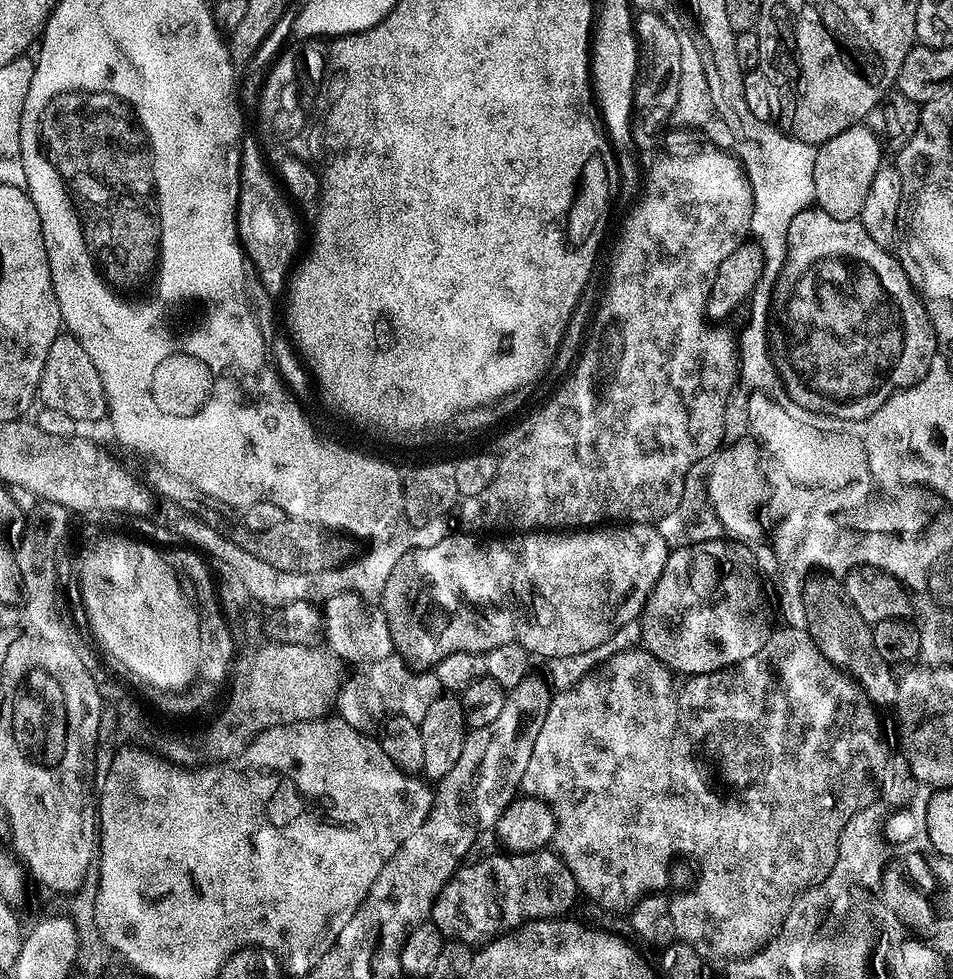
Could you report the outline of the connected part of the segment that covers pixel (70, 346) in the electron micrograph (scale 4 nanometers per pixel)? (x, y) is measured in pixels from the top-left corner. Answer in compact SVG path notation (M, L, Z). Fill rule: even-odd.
M70 334L54 338L54 346L50 346L50 354L46 356L46 370L42 374L38 396L43 407L66 410L66 414L77 422L105 419L106 416L98 366L90 362L90 354L86 354L86 350L82 350L82 346Z

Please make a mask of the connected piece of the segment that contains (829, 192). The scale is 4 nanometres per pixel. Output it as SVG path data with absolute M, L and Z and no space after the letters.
M863 123L842 130L842 134L819 145L814 162L814 194L818 207L834 218L859 220L862 205L866 203L866 193L870 191L870 182L874 182L874 174L878 174L882 166L880 152L882 145L879 138Z

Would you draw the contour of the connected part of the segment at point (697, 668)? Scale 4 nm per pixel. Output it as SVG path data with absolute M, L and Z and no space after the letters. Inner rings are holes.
M714 540L706 541L704 544L690 544L686 548L673 548L669 551L668 561L662 570L662 574L658 578L658 582L654 586L651 596L644 603L644 610L638 617L638 625L640 624L640 640L643 647L654 658L658 658L666 667L672 669L673 673L681 674L685 677L701 676L707 672L717 672L723 668L738 666L746 658L750 658L754 654L758 654L758 650L762 650L762 646L768 640L770 625L768 625L768 608L764 605L764 588L762 585L762 575L756 566L755 554L750 551L744 544L736 543L733 540Z

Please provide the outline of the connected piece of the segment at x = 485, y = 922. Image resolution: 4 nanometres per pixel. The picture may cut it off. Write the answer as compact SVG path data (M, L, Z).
M555 851L497 854L482 862L465 863L457 868L432 904L430 920L447 939L480 946L496 939L497 936L503 936L506 932L521 928L532 920L555 920L567 917L571 913L568 911L571 910L572 903L574 903L573 908L577 903L576 896L578 897L578 889L574 882L574 874L570 874L570 870Z

